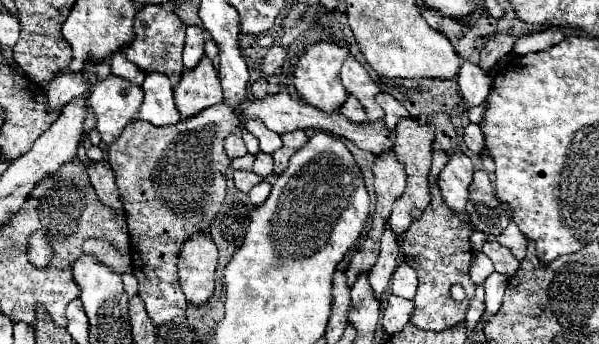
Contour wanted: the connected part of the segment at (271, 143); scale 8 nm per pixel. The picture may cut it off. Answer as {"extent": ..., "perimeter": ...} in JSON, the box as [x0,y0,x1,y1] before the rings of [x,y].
{"extent":[241,118,281,154],"perimeter":[[[243,118],[241,124],[243,124],[243,128],[245,128],[247,132],[251,132],[251,134],[259,140],[259,148],[261,148],[261,152],[265,152],[265,154],[273,154],[275,150],[281,148],[281,138],[279,138],[279,134],[271,132],[271,130],[269,130],[269,128],[267,128],[267,126],[260,120]]]}

